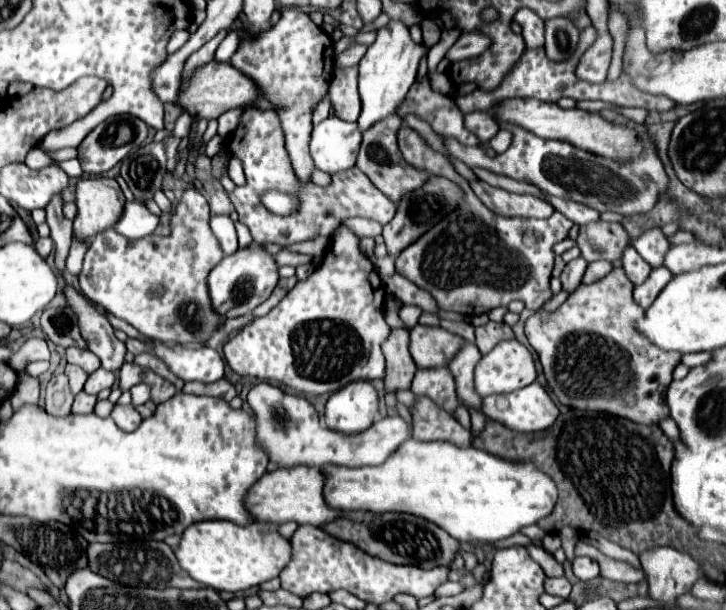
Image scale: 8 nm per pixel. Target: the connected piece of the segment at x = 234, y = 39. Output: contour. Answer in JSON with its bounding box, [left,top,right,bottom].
[216,33,246,63]

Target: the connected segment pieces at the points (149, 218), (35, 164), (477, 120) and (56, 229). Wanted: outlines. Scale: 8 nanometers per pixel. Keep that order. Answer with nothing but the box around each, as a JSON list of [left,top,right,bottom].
[[112,201,158,241],[24,147,54,169],[466,111,500,141],[44,195,72,271]]

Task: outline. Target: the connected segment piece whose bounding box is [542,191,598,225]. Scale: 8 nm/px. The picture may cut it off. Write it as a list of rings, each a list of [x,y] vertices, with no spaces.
[[[542,191],[542,197],[562,215],[566,215],[570,221],[574,221],[576,225],[584,225],[588,221],[598,221],[598,211],[590,209],[588,205],[576,203],[576,201],[568,201],[568,199],[556,199],[554,195],[548,195],[546,191]]]

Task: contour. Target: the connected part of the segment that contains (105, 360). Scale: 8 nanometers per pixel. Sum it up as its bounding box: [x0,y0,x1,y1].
[64,285,126,371]

